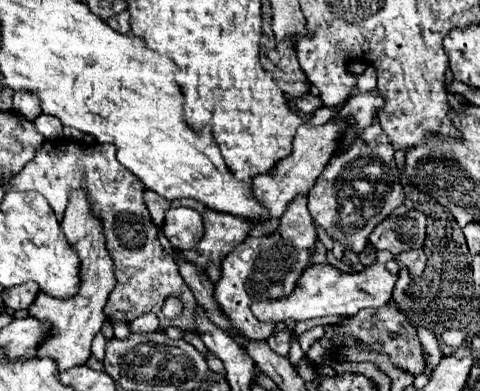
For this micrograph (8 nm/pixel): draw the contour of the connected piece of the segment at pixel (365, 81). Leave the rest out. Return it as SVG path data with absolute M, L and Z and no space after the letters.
M368 66L368 68L366 68L362 74L358 74L356 78L358 78L358 82L356 82L354 90L350 92L350 96L356 94L356 92L370 92L370 90L376 88L376 70L374 70L372 66Z

